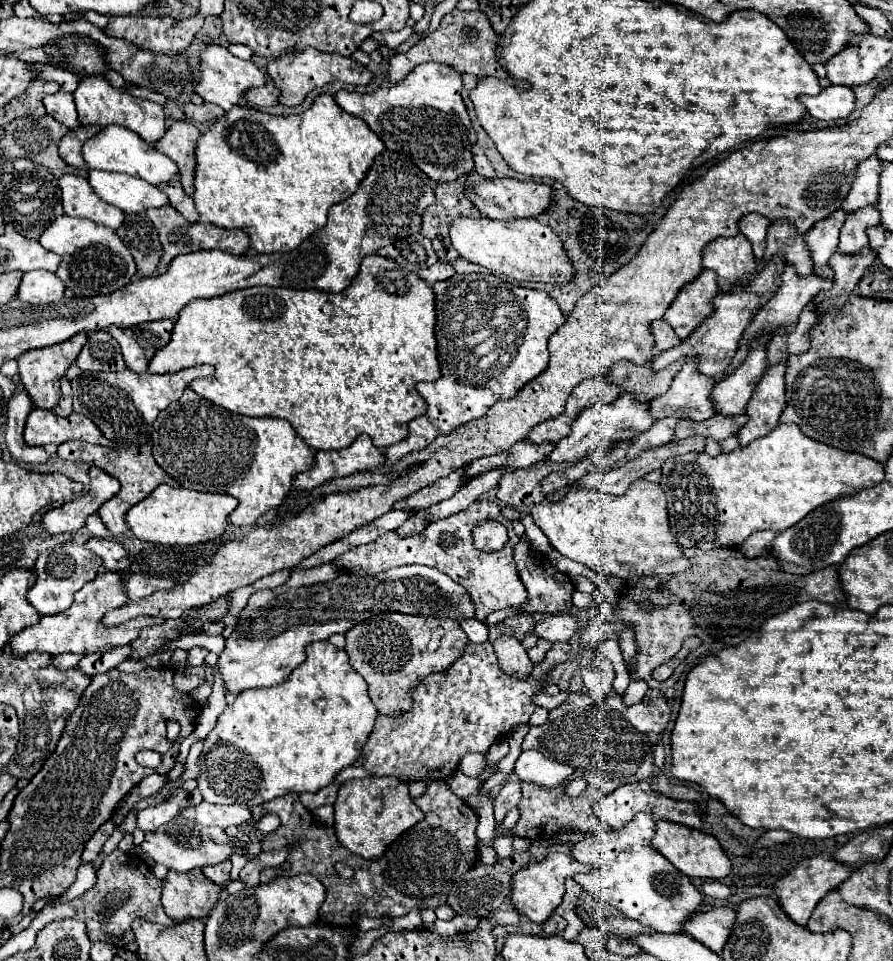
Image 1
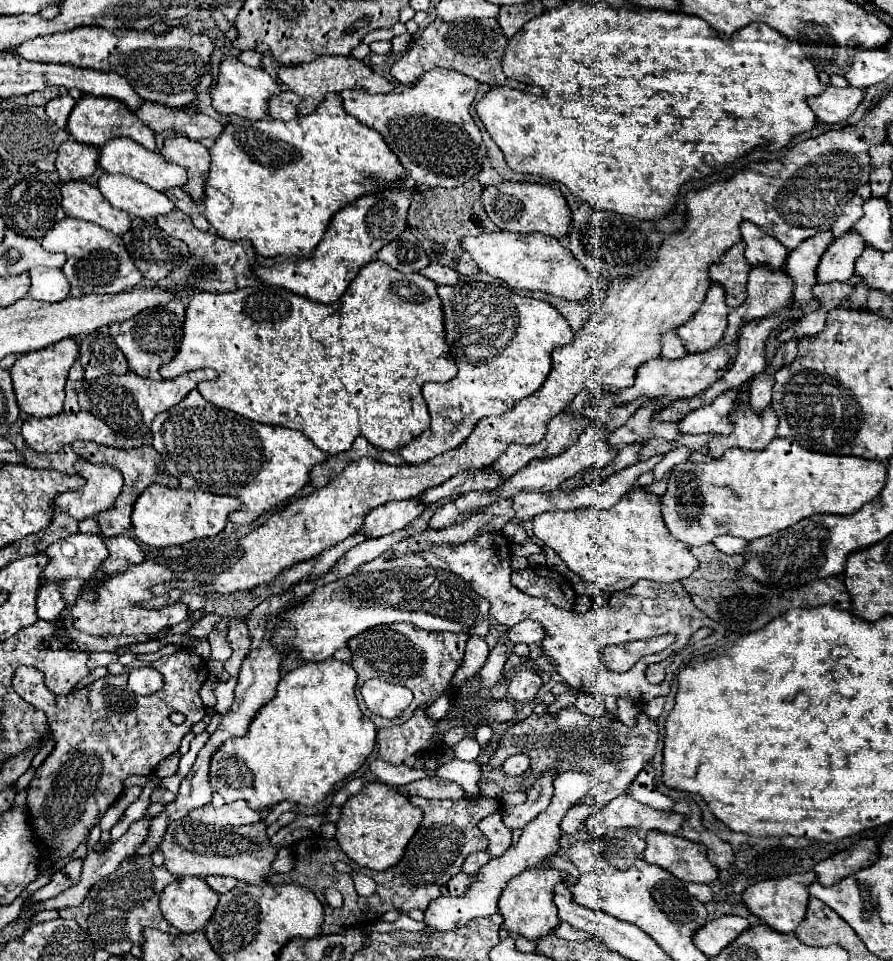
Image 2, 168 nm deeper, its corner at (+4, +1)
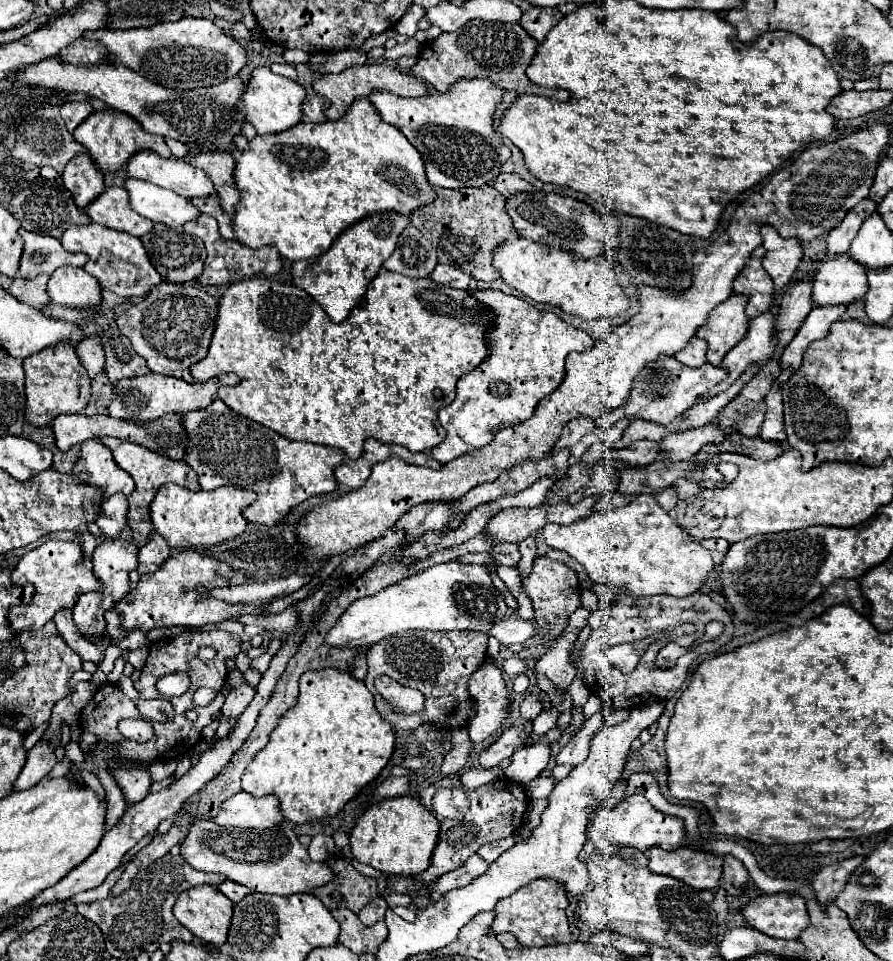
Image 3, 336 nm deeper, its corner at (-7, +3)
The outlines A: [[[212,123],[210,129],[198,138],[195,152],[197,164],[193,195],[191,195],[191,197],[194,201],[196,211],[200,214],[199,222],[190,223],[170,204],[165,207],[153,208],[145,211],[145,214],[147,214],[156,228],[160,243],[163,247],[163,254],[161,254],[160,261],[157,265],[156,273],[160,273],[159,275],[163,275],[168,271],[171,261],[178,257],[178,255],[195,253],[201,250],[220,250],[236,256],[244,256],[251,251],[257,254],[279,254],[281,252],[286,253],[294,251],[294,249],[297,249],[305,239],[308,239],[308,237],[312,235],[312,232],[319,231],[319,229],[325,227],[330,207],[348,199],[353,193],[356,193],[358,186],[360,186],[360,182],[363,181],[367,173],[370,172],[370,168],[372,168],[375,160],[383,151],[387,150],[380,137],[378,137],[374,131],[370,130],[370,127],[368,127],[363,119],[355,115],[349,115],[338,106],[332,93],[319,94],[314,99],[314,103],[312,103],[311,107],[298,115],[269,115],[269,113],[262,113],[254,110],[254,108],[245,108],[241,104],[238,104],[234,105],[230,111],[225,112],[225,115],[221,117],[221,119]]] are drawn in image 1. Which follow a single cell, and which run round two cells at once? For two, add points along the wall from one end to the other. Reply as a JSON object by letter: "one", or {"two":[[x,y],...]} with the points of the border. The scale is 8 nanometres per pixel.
{"A":{"two":[[200,220],[211,222],[224,228],[241,229],[247,235],[251,250]]}}

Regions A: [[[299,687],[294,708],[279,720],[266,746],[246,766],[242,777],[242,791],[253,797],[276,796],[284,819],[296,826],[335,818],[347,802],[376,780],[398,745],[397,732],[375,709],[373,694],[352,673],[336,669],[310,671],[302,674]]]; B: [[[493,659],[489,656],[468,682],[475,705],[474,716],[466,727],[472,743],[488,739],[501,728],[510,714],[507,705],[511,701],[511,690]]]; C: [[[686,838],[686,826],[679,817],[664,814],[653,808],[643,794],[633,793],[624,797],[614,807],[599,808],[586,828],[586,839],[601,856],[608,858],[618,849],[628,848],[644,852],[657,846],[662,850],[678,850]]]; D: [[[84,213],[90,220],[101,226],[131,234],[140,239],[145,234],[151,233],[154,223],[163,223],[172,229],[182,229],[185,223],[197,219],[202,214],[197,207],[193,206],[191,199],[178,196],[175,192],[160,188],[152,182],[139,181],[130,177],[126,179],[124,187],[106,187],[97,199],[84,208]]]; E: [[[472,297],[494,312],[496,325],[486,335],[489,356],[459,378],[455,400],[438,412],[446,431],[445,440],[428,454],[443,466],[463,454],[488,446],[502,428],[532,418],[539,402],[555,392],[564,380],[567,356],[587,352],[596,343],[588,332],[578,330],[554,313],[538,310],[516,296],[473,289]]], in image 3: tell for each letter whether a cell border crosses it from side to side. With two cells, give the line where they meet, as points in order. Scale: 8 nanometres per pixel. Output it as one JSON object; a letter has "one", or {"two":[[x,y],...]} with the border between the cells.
{"A":"one","B":"one","C":"one","D":{"two":[[124,186],[130,207],[136,213],[154,222]]},"E":"one"}

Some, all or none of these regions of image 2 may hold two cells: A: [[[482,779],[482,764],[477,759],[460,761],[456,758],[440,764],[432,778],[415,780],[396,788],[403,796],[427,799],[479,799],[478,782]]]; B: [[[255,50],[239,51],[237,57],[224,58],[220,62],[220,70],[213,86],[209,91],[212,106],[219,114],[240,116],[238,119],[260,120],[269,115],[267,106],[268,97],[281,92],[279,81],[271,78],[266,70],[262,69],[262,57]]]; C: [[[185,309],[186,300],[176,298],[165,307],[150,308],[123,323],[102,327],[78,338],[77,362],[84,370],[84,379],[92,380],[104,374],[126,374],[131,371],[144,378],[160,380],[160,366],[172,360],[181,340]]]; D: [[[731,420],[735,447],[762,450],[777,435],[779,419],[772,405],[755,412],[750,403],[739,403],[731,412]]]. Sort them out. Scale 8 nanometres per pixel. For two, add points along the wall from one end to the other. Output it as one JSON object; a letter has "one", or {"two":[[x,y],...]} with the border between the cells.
{"A":{"two":[[435,776],[457,783],[464,796]]},"B":{"two":[[236,59],[246,65],[261,67]]},"C":{"two":[[109,327],[108,333],[125,357],[129,370]]},"D":"one"}

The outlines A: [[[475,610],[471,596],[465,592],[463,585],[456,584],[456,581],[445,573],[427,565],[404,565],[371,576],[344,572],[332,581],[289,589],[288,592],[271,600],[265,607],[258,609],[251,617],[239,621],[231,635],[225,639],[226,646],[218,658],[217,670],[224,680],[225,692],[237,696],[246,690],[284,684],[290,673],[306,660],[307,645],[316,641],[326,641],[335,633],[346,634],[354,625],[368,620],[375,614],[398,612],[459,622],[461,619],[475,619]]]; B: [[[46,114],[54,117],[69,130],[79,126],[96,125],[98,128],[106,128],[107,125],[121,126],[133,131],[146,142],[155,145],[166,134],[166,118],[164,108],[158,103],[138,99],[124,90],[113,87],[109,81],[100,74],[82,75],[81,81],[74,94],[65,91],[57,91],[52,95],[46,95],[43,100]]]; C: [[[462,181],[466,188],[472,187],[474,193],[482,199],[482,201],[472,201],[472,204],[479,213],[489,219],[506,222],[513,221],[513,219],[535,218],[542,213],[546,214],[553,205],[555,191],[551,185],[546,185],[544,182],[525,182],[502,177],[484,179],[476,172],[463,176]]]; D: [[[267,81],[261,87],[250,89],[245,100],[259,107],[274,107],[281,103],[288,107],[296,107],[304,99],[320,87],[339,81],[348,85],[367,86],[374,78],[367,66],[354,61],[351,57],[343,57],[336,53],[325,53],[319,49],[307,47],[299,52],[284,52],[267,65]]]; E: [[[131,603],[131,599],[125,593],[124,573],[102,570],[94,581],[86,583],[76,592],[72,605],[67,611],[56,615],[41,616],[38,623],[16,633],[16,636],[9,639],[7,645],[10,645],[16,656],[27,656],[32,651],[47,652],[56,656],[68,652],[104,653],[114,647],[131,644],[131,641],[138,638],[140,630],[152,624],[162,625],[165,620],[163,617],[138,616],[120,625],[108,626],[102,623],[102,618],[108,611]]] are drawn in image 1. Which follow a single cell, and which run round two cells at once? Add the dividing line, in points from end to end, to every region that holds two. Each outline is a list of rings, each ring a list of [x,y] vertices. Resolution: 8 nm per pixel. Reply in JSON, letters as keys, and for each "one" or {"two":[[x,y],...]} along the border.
{"A":"one","B":{"two":[[73,94],[72,97],[79,125]]},"C":"one","D":{"two":[[268,76],[280,91],[280,102]]},"E":"one"}

